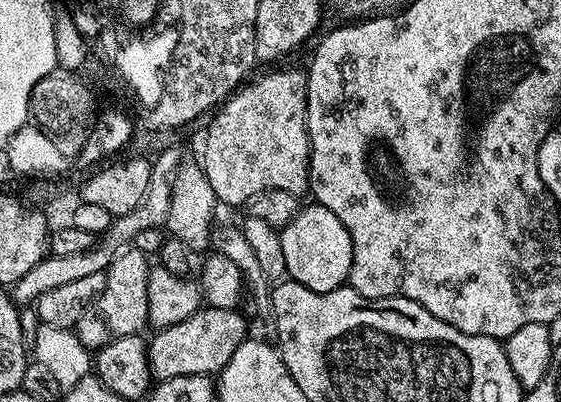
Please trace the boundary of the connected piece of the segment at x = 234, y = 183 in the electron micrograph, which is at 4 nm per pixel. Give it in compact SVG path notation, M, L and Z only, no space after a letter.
M297 69L265 73L258 81L242 84L212 114L213 122L205 137L203 168L207 182L222 206L248 206L252 197L268 189L291 191L298 195L308 190L309 132L305 122L305 78L306 74Z

